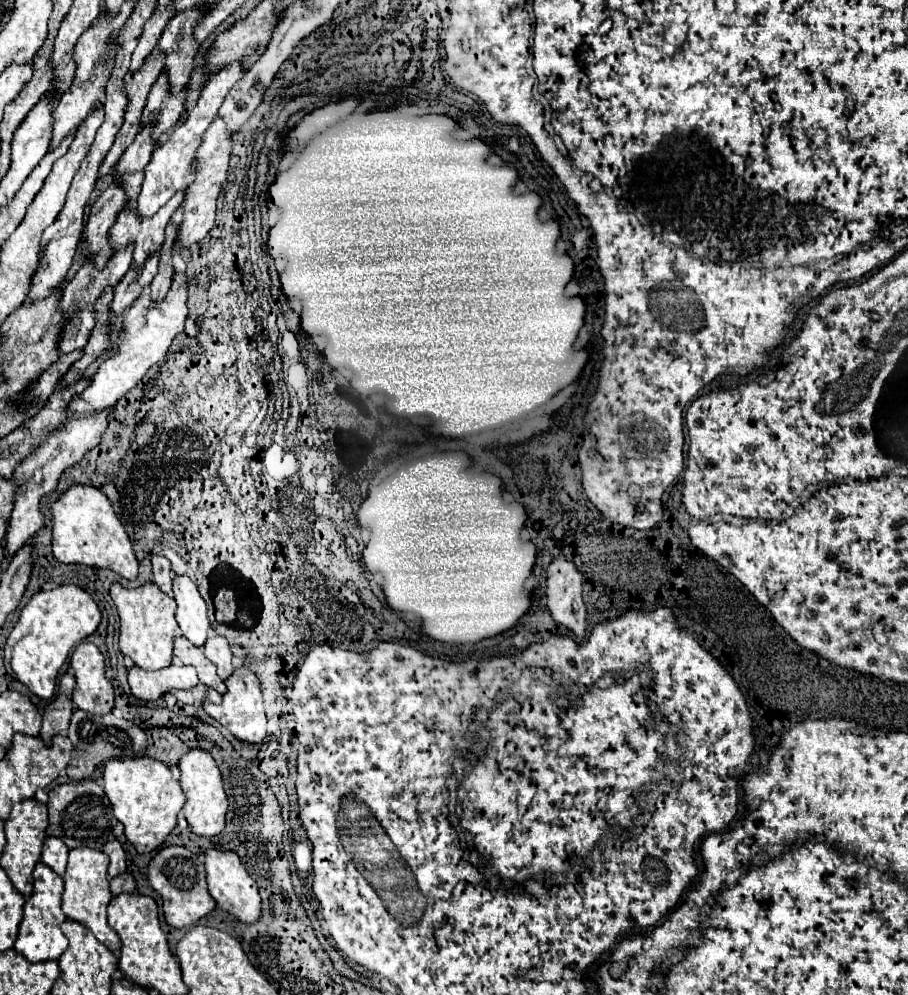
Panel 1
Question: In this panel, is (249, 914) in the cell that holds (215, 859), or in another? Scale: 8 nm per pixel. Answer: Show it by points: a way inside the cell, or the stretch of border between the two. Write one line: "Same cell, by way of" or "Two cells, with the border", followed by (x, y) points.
Same cell, by way of (234, 887)

